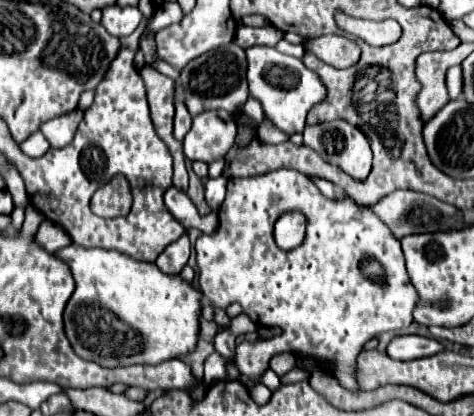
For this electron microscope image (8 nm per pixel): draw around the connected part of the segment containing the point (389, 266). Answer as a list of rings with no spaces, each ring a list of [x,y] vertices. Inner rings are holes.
[[[287,168],[263,175],[229,178],[225,202],[219,208],[219,228],[213,234],[201,234],[195,242],[195,252],[201,292],[213,306],[227,308],[231,302],[239,302],[253,322],[283,328],[281,336],[255,342],[245,340],[237,346],[235,364],[239,372],[251,380],[257,380],[267,370],[275,354],[293,352],[319,358],[329,364],[327,370],[333,372],[347,390],[357,390],[353,366],[363,344],[385,330],[407,328],[413,322],[413,308],[419,300],[405,270],[401,244],[389,228],[369,208],[357,208],[345,194],[339,194],[337,200],[329,200],[311,178]],[[289,210],[299,210],[305,215],[306,233],[301,246],[285,252],[273,240],[273,224]]]

